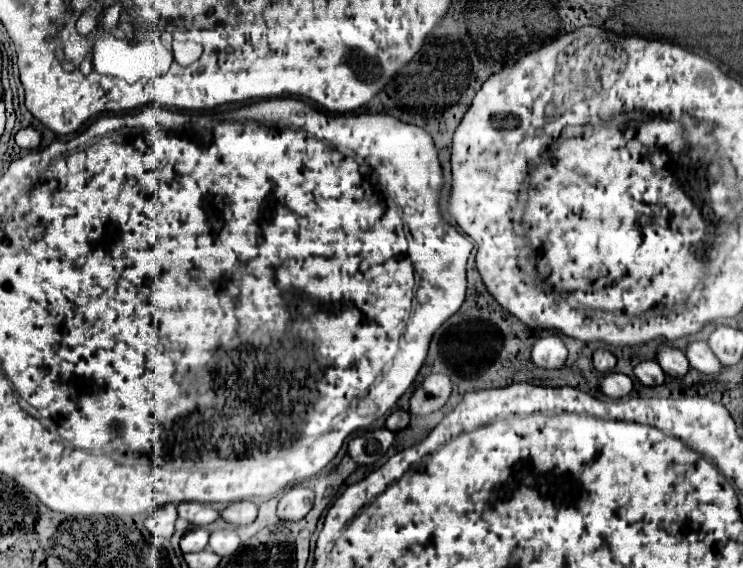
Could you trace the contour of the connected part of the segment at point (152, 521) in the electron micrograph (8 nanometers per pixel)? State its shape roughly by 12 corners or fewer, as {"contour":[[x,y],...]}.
{"contour":[[164,504],[146,518],[152,536],[174,534],[176,504]]}

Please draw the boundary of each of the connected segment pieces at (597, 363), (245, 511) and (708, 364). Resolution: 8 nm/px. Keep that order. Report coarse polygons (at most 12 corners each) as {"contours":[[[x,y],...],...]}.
{"contours":[[[598,348],[594,352],[594,368],[598,372],[612,372],[616,356]],[[248,500],[234,502],[222,512],[230,524],[250,524],[258,506]],[[706,342],[684,350],[692,368],[704,374],[720,372],[722,364]]]}

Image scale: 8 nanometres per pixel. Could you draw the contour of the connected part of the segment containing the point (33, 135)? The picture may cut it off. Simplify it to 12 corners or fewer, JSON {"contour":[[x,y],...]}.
{"contour":[[34,128],[18,130],[14,140],[24,150],[40,146]]}

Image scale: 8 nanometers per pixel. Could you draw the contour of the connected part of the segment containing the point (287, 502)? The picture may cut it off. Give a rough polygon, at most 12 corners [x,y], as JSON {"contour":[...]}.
{"contour":[[298,484],[282,496],[278,514],[300,520],[312,510],[314,492]]}

